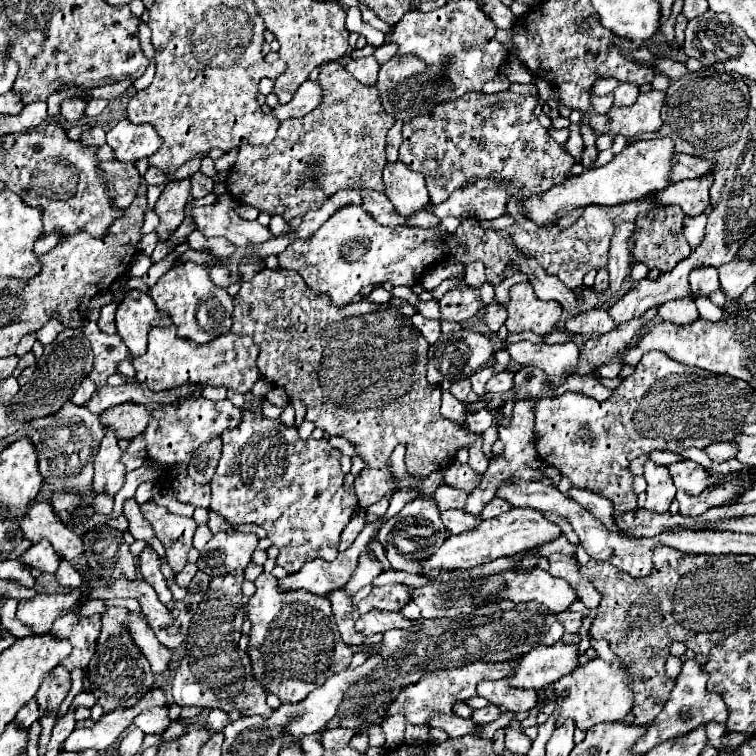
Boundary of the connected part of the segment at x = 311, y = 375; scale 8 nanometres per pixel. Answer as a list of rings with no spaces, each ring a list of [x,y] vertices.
[[[264,268],[256,274],[256,278],[242,282],[242,288],[234,298],[234,314],[232,314],[232,320],[234,320],[232,332],[240,336],[250,334],[260,348],[260,356],[258,356],[260,374],[272,386],[284,388],[290,400],[294,398],[302,400],[306,406],[306,420],[314,422],[316,428],[328,434],[342,436],[356,446],[358,456],[366,464],[354,482],[354,492],[360,500],[360,508],[364,510],[370,504],[384,498],[386,492],[396,488],[395,477],[386,468],[388,456],[398,444],[406,444],[408,472],[412,476],[426,478],[434,470],[444,470],[448,464],[452,464],[452,458],[456,456],[456,452],[462,448],[472,448],[476,440],[476,434],[464,430],[460,424],[440,414],[440,394],[442,394],[440,386],[424,386],[424,370],[428,364],[426,358],[412,358],[412,386],[408,386],[408,390],[404,390],[400,398],[392,398],[392,410],[388,410],[388,402],[380,402],[380,406],[364,406],[364,410],[348,410],[348,406],[340,406],[340,402],[336,402],[336,398],[328,394],[328,386],[324,386],[324,382],[328,382],[328,370],[324,370],[324,350],[332,350],[332,342],[344,342],[344,338],[352,334],[352,322],[356,322],[356,318],[364,318],[364,322],[368,322],[368,310],[372,310],[372,306],[368,306],[368,300],[360,300],[344,308],[336,308],[328,302],[326,294],[316,294],[314,290],[310,290],[296,270]]]

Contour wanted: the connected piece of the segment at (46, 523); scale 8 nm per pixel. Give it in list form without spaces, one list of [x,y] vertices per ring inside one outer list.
[[[34,502],[26,514],[20,518],[20,528],[24,532],[24,538],[30,542],[38,542],[46,538],[54,550],[66,558],[72,564],[78,564],[80,570],[86,570],[88,564],[82,556],[82,540],[78,534],[68,530],[60,518],[54,514],[52,506],[46,502]]]

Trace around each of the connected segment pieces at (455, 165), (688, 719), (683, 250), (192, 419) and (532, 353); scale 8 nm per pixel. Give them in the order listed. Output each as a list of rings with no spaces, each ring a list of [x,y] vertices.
[[[510,90],[498,94],[484,94],[484,92],[468,92],[462,98],[452,102],[438,104],[432,112],[424,116],[410,118],[402,126],[402,146],[398,152],[400,162],[408,164],[414,172],[424,174],[426,188],[430,194],[432,204],[444,202],[456,188],[464,186],[472,178],[494,178],[504,180],[506,184],[518,184],[518,192],[508,196],[506,202],[506,216],[524,216],[522,202],[530,196],[542,196],[552,186],[558,186],[574,174],[570,174],[576,160],[550,136],[548,130],[538,122],[536,114],[536,98],[532,94],[514,94]]]
[[[686,660],[682,664],[682,670],[674,682],[674,688],[670,692],[670,698],[668,702],[664,704],[662,712],[652,720],[652,724],[648,724],[648,730],[646,734],[630,748],[634,754],[644,754],[648,750],[652,750],[656,744],[662,744],[670,738],[678,738],[678,736],[684,736],[692,730],[696,730],[702,724],[706,722],[726,722],[728,720],[728,712],[726,712],[726,704],[724,700],[720,698],[720,694],[710,694],[706,690],[706,674],[702,672],[702,666],[696,662],[696,660]]]
[[[660,206],[656,214],[648,214],[648,218],[640,218],[632,234],[632,258],[636,262],[646,264],[648,268],[658,268],[660,274],[672,270],[680,260],[684,260],[692,252],[692,248],[688,246],[682,234],[682,220],[684,220],[684,212],[680,210],[680,206]]]
[[[202,396],[184,400],[180,404],[168,404],[160,410],[152,410],[150,422],[144,430],[146,438],[146,452],[148,458],[158,466],[158,470],[170,470],[180,464],[188,464],[192,458],[192,452],[204,444],[210,442],[212,438],[220,436],[228,428],[236,428],[242,422],[242,410],[232,406],[230,400],[220,400],[220,402],[210,402]]]
[[[510,342],[504,346],[508,354],[522,366],[536,366],[546,374],[566,374],[576,368],[578,344],[532,344],[532,342]]]

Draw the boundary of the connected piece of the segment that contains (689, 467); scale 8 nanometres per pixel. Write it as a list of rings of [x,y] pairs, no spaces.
[[[690,460],[670,464],[668,470],[670,470],[670,476],[672,476],[676,488],[682,488],[694,496],[700,494],[704,490],[704,486],[710,482],[710,480],[706,480],[706,470],[700,464],[690,462]]]

